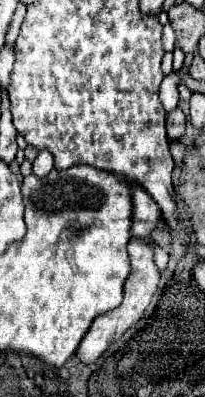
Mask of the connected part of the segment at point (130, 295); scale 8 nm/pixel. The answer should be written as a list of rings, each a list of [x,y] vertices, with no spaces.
[[[132,237],[130,243],[128,243],[128,257],[130,257],[130,275],[124,283],[124,301],[120,307],[116,307],[114,311],[110,313],[104,313],[104,315],[98,315],[92,323],[92,327],[88,329],[86,337],[82,339],[82,345],[78,347],[78,361],[84,363],[84,365],[90,365],[94,363],[110,345],[110,341],[114,339],[120,339],[144,313],[144,309],[148,307],[156,287],[158,287],[158,281],[160,281],[160,271],[158,267],[154,265],[154,259],[152,259],[152,251],[148,249],[148,245],[144,243],[144,239],[140,237]]]

